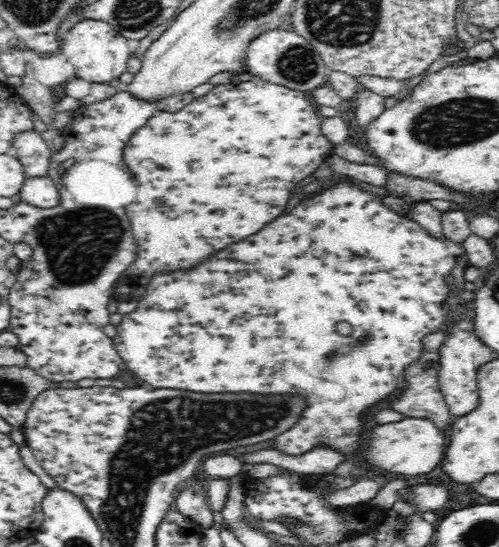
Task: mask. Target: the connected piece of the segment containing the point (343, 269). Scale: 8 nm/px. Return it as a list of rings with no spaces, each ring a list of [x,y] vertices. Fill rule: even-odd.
[[[341,181],[337,185],[333,185],[311,199],[303,197],[299,204],[288,214],[283,213],[281,216],[277,217],[277,219],[270,221],[267,225],[265,225],[265,227],[262,227],[261,231],[257,231],[257,233],[249,235],[249,237],[245,237],[245,239],[241,239],[241,241],[237,241],[237,243],[231,243],[227,247],[223,247],[223,249],[216,250],[213,255],[209,255],[207,259],[203,259],[203,261],[195,263],[195,265],[193,265],[193,267],[189,267],[189,269],[157,271],[155,275],[151,275],[148,279],[148,287],[145,290],[143,299],[140,300],[134,311],[122,315],[121,322],[116,326],[117,335],[112,339],[115,343],[115,348],[117,349],[119,356],[123,359],[126,371],[136,375],[139,377],[140,381],[145,381],[145,383],[149,383],[149,385],[154,388],[168,388],[173,390],[187,389],[187,391],[197,391],[197,393],[223,393],[223,391],[231,391],[231,393],[235,393],[235,391],[237,391],[237,393],[239,393],[239,391],[247,391],[247,393],[255,394],[271,393],[297,394],[299,396],[305,395],[305,397],[307,397],[307,409],[303,410],[303,415],[300,415],[297,423],[293,427],[290,427],[289,431],[284,431],[283,433],[275,436],[275,447],[277,447],[279,451],[287,453],[287,455],[303,455],[303,453],[311,451],[311,449],[313,449],[313,447],[317,447],[317,445],[325,445],[325,447],[335,449],[335,451],[339,451],[339,453],[353,455],[353,453],[357,453],[357,451],[363,447],[363,439],[359,439],[359,437],[363,435],[363,423],[361,423],[361,421],[365,419],[365,413],[371,409],[371,407],[367,407],[367,405],[375,405],[375,403],[379,403],[379,401],[383,401],[383,399],[387,399],[387,397],[393,397],[393,395],[397,393],[395,389],[405,389],[403,369],[405,369],[407,365],[414,363],[417,359],[420,359],[423,351],[422,339],[429,336],[430,333],[433,333],[434,331],[440,331],[443,326],[443,321],[447,319],[447,317],[445,317],[445,311],[443,310],[443,301],[445,301],[447,296],[450,295],[451,290],[449,289],[449,286],[447,286],[445,277],[447,277],[447,275],[451,275],[451,269],[457,265],[457,261],[459,261],[459,259],[468,261],[467,254],[465,254],[465,248],[463,248],[462,244],[455,243],[453,240],[447,239],[447,237],[445,237],[444,240],[439,240],[439,238],[429,236],[429,234],[427,234],[427,232],[425,232],[425,230],[423,230],[417,222],[409,220],[406,216],[400,216],[392,210],[385,208],[385,206],[381,204],[377,195],[372,195],[371,193],[361,190],[356,183],[351,184]],[[339,321],[345,321],[345,323],[353,325],[353,335],[349,335],[349,337],[339,335],[339,333],[335,331],[335,325],[337,325]]]

